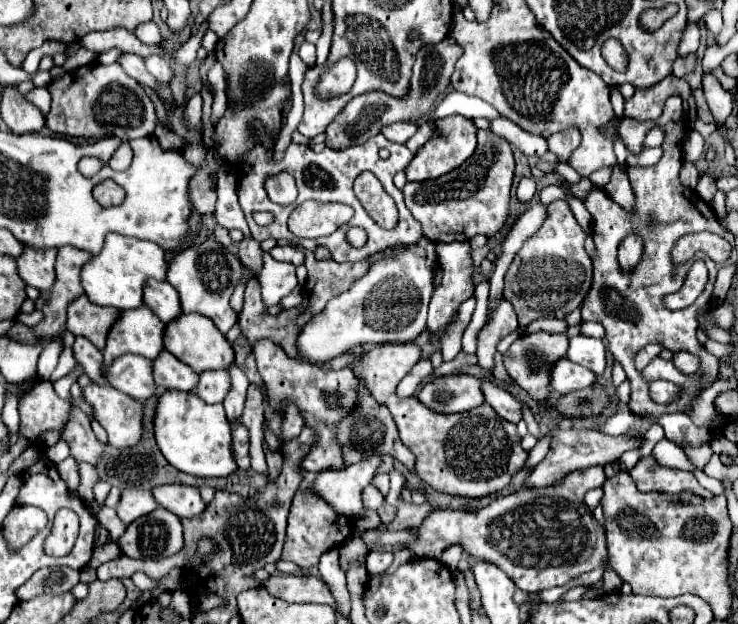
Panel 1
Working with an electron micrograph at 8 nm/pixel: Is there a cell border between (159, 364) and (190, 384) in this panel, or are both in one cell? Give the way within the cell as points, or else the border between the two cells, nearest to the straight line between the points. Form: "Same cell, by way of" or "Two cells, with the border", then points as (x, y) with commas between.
Same cell, by way of (170, 375)

